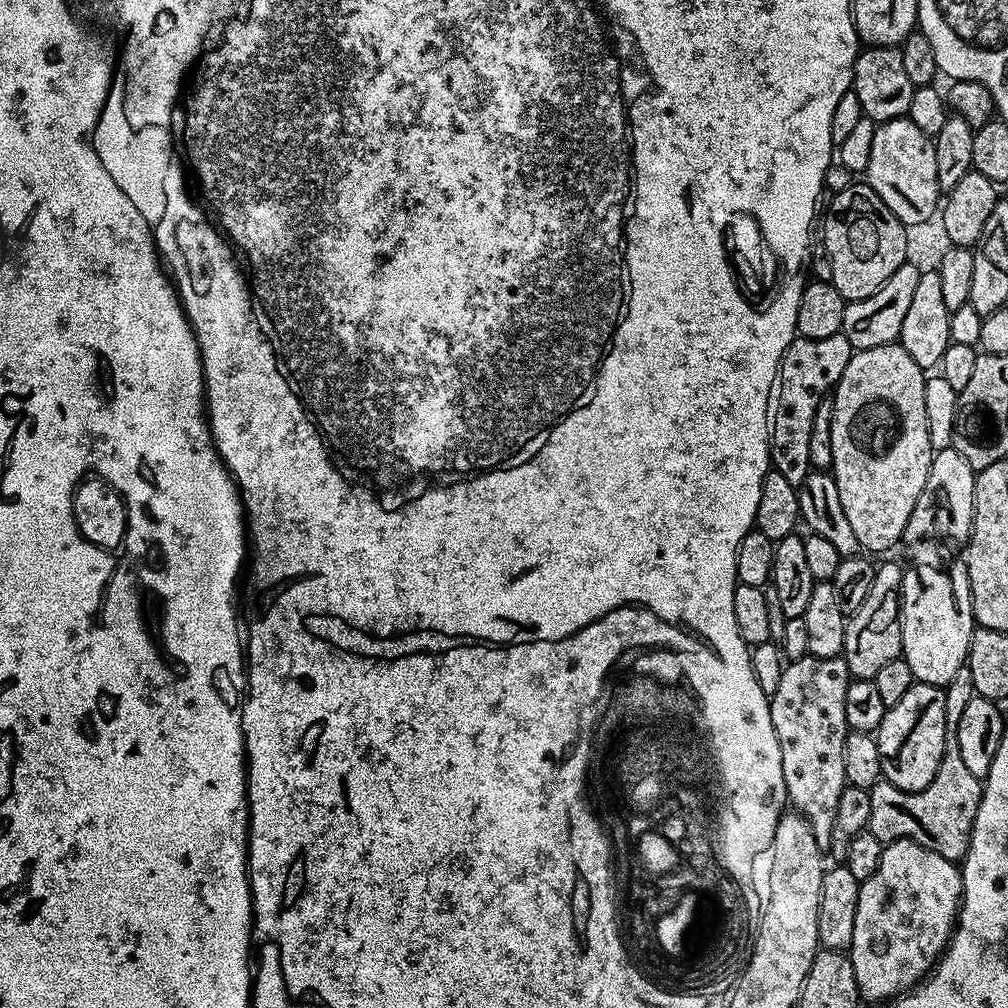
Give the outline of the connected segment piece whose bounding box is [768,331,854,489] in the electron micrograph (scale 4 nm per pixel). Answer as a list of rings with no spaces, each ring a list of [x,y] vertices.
[[[843,331],[830,338],[806,338],[797,335],[780,359],[780,371],[774,389],[774,407],[770,412],[770,443],[768,454],[771,467],[790,486],[799,489],[800,483],[813,471],[810,462],[810,430],[814,430],[814,414],[818,406],[835,389],[853,354],[852,343]]]

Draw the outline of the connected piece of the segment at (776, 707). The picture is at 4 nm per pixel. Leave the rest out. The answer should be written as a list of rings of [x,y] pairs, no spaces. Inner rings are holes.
[[[843,655],[834,658],[804,656],[785,663],[782,682],[770,697],[772,725],[782,750],[783,791],[793,809],[810,826],[821,850],[834,844],[834,814],[846,786],[842,754],[850,731],[846,722],[848,667]]]

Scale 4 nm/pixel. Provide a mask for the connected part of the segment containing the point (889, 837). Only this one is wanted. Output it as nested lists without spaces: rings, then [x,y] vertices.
[[[967,666],[960,668],[958,674],[950,678],[946,691],[946,742],[934,782],[917,792],[907,792],[887,782],[875,784],[870,790],[867,831],[872,832],[874,838],[881,840],[884,845],[893,840],[913,840],[918,842],[918,846],[926,846],[926,850],[934,850],[934,854],[942,854],[942,858],[960,862],[970,847],[970,834],[982,791],[981,777],[970,774],[958,746],[958,721],[962,718],[962,710],[966,710],[966,702],[976,695],[974,678]]]

